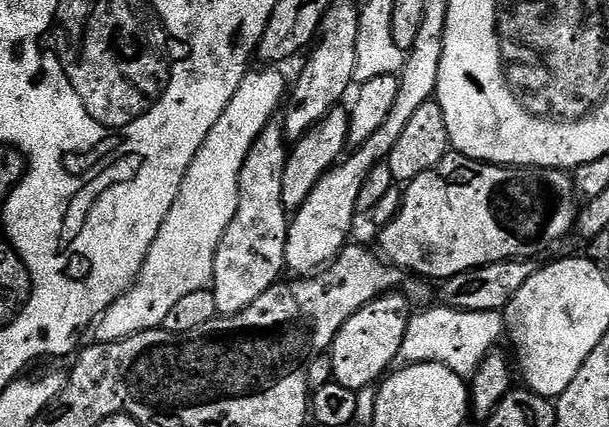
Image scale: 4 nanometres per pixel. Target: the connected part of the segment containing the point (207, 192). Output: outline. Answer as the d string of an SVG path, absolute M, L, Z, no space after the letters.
M262 68L247 70L244 80L240 80L240 88L236 88L236 96L228 100L228 108L216 120L212 132L200 144L200 152L192 160L188 172L184 176L184 184L180 184L180 192L168 208L168 216L164 216L164 224L160 224L160 232L156 232L156 240L148 248L148 256L138 273L138 279L130 285L125 294L121 294L115 302L97 319L93 327L94 342L119 342L128 336L136 336L145 330L157 330L161 327L164 316L168 311L191 292L207 289L214 281L214 261L216 248L232 220L236 216L238 203L238 177L240 168L244 168L244 160L248 160L248 152L252 144L256 144L256 136L264 132L270 122L275 121L280 107L284 102L284 86L282 90L282 74L278 68Z

